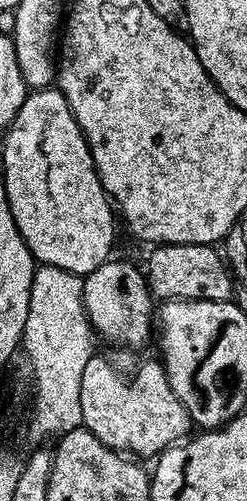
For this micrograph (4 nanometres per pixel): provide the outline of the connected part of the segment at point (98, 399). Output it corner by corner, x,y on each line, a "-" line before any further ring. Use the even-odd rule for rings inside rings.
102,353
94,354
84,365
80,380
80,413
82,426
105,447
134,457
157,457
192,431
190,415
180,397
172,393
166,369
157,358
137,363
134,359
109,359

